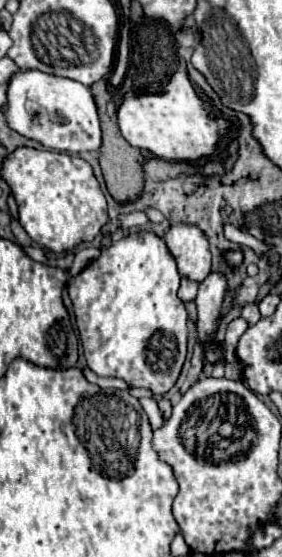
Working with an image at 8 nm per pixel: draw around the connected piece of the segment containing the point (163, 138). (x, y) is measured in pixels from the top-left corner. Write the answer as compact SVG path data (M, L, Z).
M177 71L173 79L157 95L125 95L119 107L121 135L133 145L151 151L155 157L167 161L197 161L211 157L221 139L233 133L233 127L223 117L213 117L201 97L195 93L187 73Z

